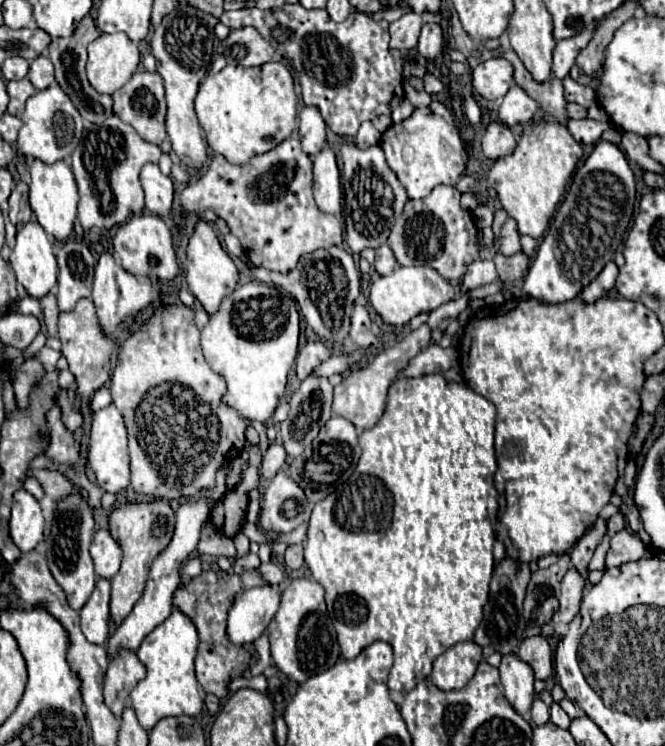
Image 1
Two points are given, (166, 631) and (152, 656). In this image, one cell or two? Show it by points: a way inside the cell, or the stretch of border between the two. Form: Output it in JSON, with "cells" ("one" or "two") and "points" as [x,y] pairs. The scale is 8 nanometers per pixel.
{"cells":"one","points":[[160,642]]}

